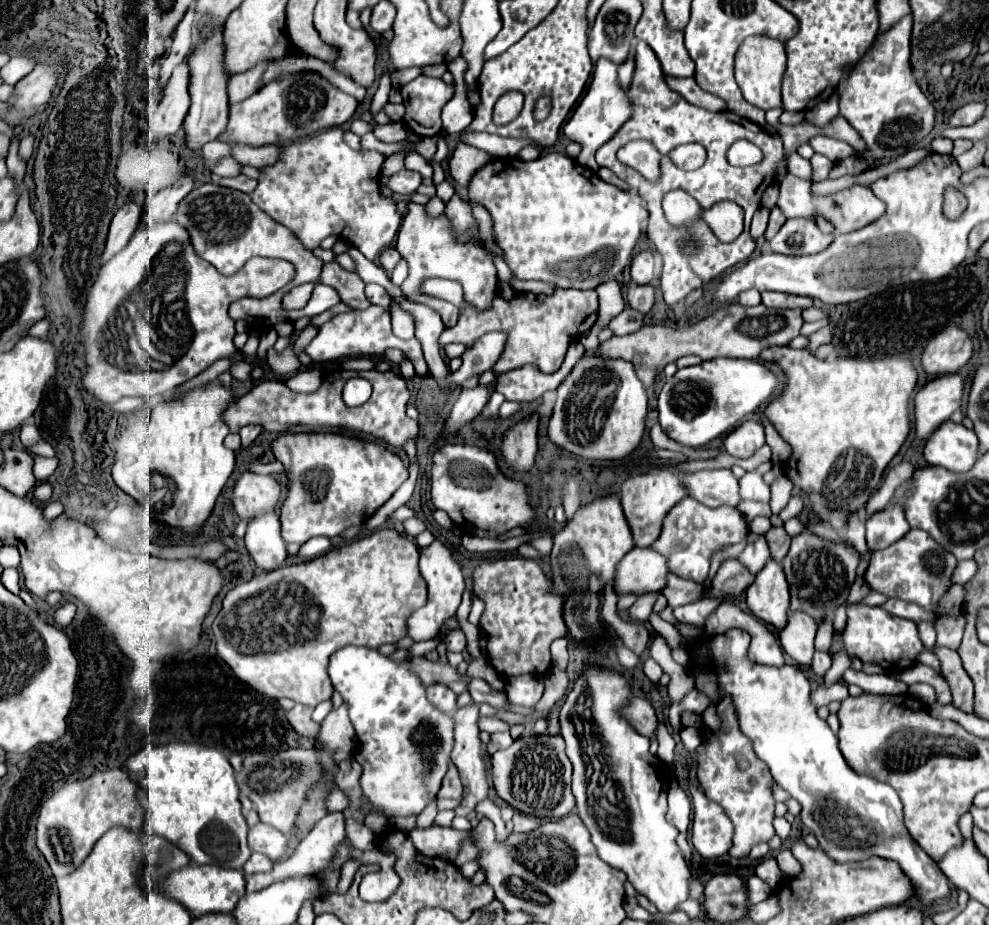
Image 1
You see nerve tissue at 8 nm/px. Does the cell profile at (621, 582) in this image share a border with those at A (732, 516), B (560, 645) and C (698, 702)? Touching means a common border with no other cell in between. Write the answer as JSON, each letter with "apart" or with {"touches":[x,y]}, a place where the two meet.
{"A":{"touches":[662,556]},"B":"apart","C":"apart"}

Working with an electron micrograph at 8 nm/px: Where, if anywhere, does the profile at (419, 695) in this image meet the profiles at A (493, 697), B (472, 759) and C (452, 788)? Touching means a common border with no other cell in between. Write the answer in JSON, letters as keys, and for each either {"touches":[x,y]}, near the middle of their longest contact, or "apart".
{"A":"apart","B":{"touches":[453,738]},"C":{"touches":[442,779]}}

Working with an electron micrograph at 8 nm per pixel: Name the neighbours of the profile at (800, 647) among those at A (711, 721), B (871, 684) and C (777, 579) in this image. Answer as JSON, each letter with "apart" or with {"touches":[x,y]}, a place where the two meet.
{"A":"apart","B":"apart","C":{"touches":[787,622]}}

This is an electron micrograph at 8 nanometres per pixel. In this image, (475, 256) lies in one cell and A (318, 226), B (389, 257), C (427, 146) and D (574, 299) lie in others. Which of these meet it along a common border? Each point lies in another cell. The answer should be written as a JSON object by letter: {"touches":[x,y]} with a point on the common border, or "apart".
{"A":{"touches":[398,229]},"B":{"touches":[397,250]},"C":"apart","D":{"touches":[451,302]}}

